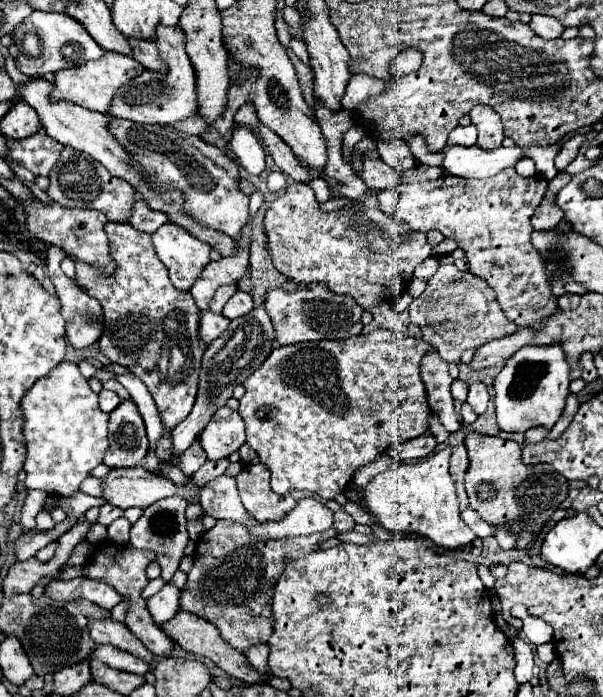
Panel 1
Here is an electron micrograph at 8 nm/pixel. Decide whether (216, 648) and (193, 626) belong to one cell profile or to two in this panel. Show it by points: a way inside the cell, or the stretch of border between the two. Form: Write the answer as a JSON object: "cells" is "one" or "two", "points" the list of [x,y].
{"cells":"one","points":[[207,641]]}

